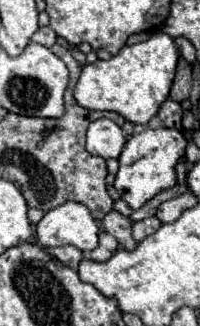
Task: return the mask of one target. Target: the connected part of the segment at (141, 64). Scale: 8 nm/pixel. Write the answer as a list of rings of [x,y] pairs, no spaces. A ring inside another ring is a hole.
[[[154,33],[150,39],[132,47],[124,45],[120,53],[108,61],[98,59],[96,63],[86,65],[74,87],[74,99],[84,109],[114,111],[134,125],[148,125],[160,105],[168,99],[176,73],[176,61],[178,49],[174,39],[166,33]]]

